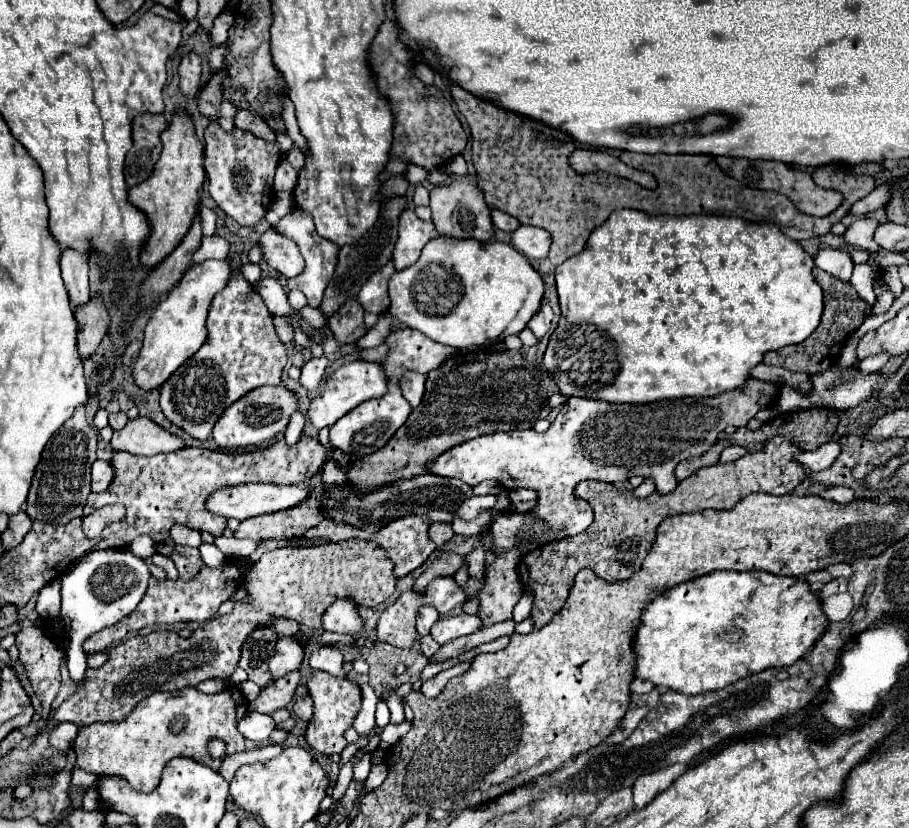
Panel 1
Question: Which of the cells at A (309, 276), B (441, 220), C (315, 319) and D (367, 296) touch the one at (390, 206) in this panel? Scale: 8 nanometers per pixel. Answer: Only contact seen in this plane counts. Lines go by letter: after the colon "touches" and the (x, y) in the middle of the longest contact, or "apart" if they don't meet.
A: touches (331, 278)
B: apart
C: touches (323, 312)
D: touches (371, 276)

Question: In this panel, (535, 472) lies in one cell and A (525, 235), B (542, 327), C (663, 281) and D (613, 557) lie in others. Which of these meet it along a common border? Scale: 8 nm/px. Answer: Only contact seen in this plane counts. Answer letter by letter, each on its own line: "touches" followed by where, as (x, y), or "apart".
A: apart
B: apart
C: touches (658, 400)
D: touches (587, 503)

